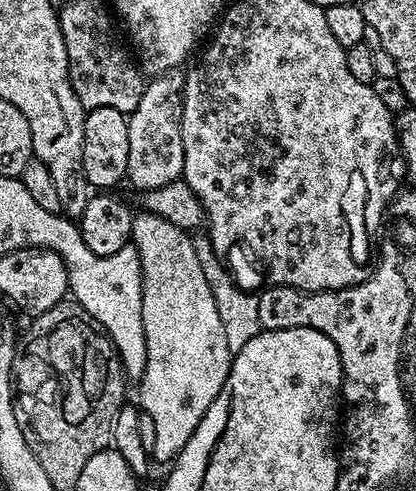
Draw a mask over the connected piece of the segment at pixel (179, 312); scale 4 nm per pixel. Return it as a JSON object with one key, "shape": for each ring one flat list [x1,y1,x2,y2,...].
{"shape":[[138,212,134,216,130,242,136,248,136,252,139,253,140,264,142,265,143,322,145,343,147,344,147,367,144,369,144,374,138,386,140,388,138,390,139,400,137,399,137,401,144,413,152,416,156,427,156,448,152,451,153,461,155,463,166,462,165,464,170,464,178,457,178,453,184,448,184,444,188,444,188,440,192,440,192,432,196,432,196,428,200,424,202,417,208,412,212,400,216,400,220,388,224,388,224,380,230,371,232,355,228,342,224,338,224,327,216,310,216,302,213,299,211,289,208,288,208,282,204,278,203,269,200,268,199,257,196,256,194,238,187,231,176,228,176,224,168,224,168,220,164,220,158,214]]}

